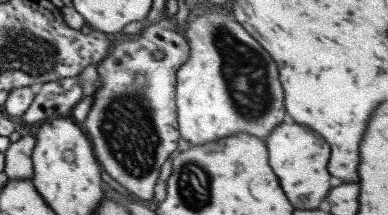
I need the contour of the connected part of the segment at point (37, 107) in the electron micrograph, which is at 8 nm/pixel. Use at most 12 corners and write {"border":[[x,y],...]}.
{"border":[[78,75],[42,83],[18,119],[42,121],[83,96]]}

